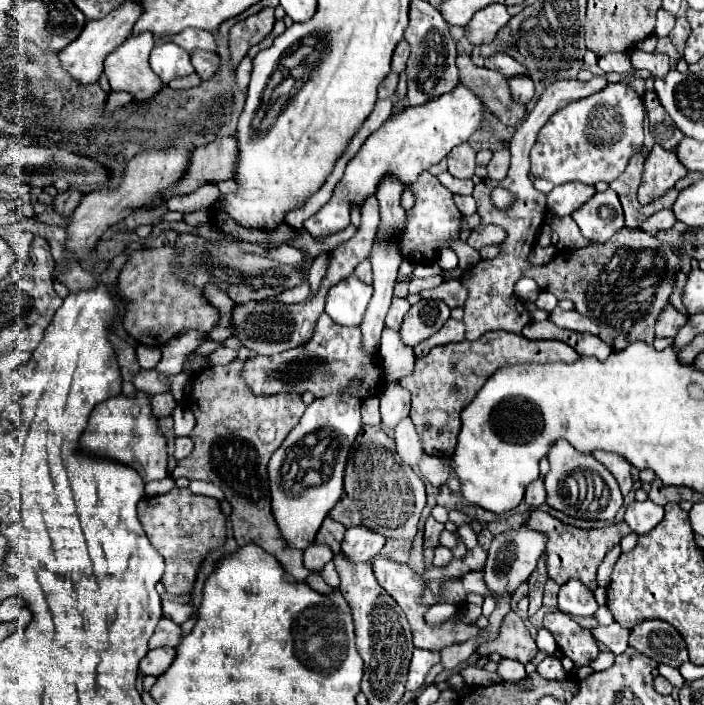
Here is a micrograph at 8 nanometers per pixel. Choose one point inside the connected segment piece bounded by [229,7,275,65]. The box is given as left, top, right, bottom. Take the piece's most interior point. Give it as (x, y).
(243, 35)

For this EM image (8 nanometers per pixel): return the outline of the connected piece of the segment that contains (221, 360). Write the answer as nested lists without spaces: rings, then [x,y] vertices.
[[[223,347],[211,355],[211,365],[225,365],[225,363],[231,363],[235,357],[237,357],[237,349]]]

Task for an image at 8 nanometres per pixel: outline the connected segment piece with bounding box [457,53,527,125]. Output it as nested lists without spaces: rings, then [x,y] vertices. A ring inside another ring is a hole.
[[[467,53],[457,57],[457,69],[461,83],[477,93],[477,97],[481,97],[481,103],[489,107],[489,111],[505,125],[519,125],[524,120],[526,106],[511,101],[507,79],[501,73],[485,67],[475,67]]]

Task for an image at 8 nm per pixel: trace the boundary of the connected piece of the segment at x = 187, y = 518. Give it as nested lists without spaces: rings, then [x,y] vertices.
[[[171,489],[165,495],[143,497],[139,501],[139,521],[155,551],[165,559],[165,575],[161,585],[167,593],[185,595],[193,591],[197,571],[205,555],[225,543],[227,519],[219,501],[205,495],[195,495],[189,489]]]

